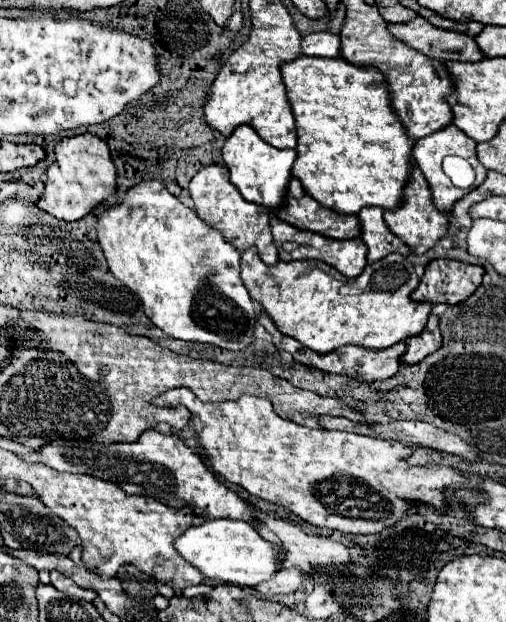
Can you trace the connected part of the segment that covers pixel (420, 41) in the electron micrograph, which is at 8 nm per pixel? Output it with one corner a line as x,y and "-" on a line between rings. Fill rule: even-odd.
416,17
408,23
392,23
388,25
390,33
394,37
400,37
400,41
406,41
414,49
422,51
424,55
432,59
444,59
444,61
480,61
484,59
484,53
480,53
474,37
466,33
436,29
434,25
428,25
424,17

